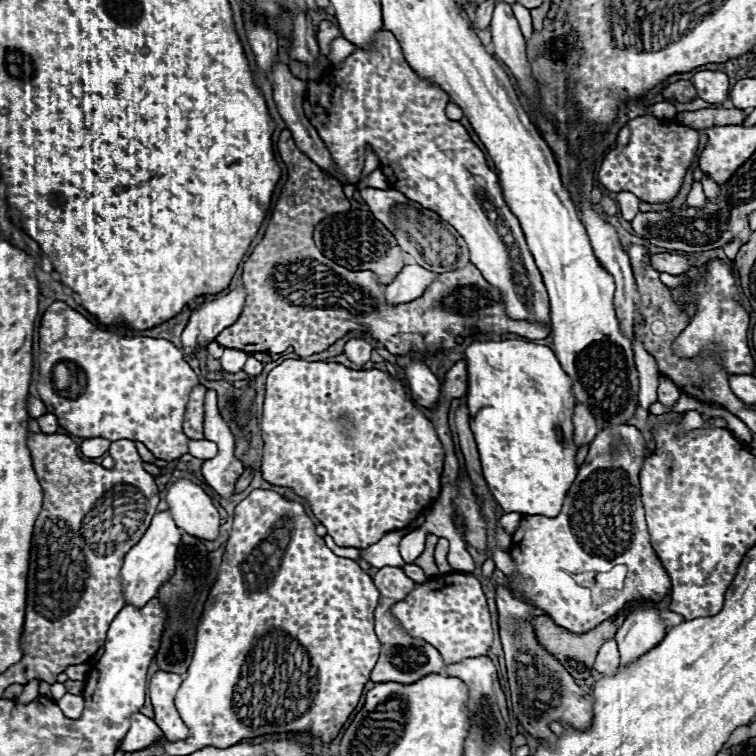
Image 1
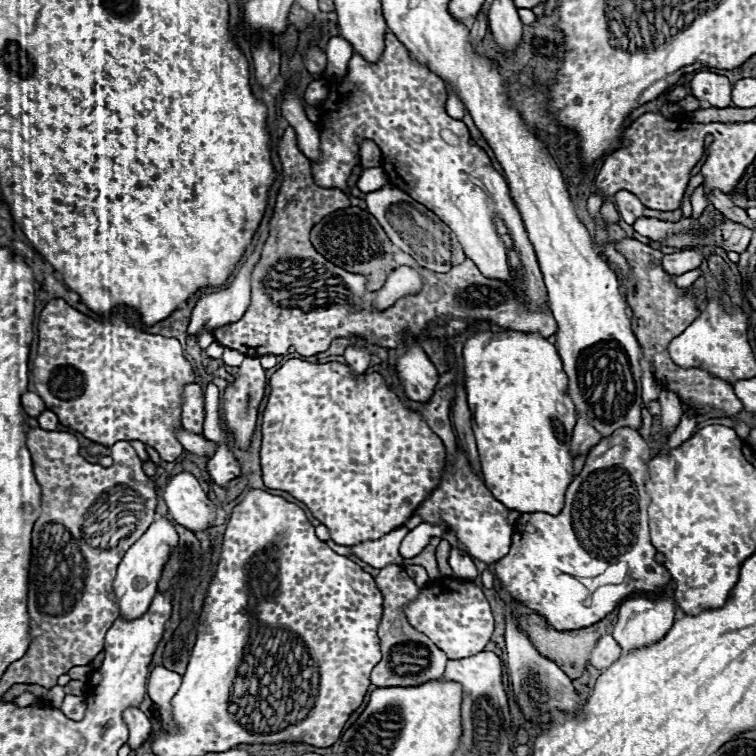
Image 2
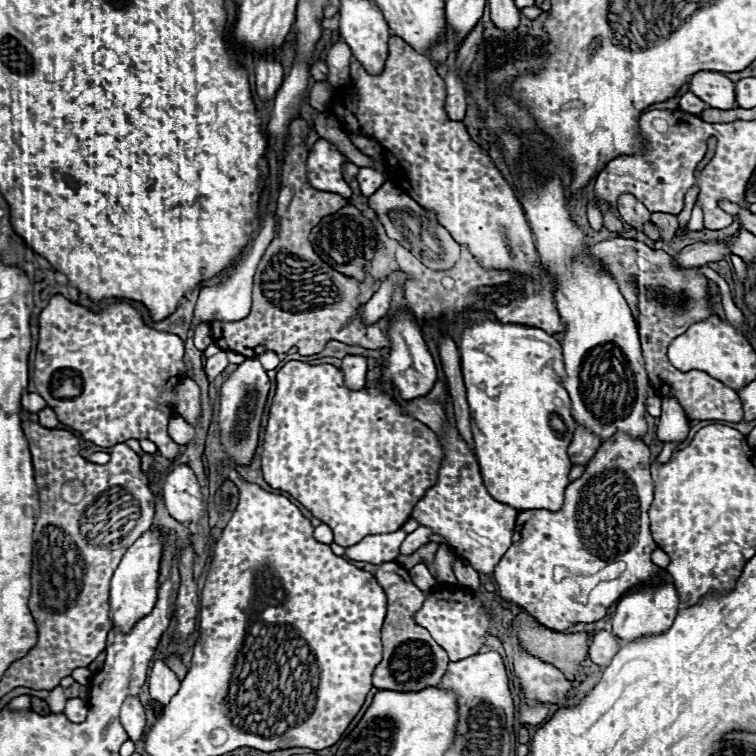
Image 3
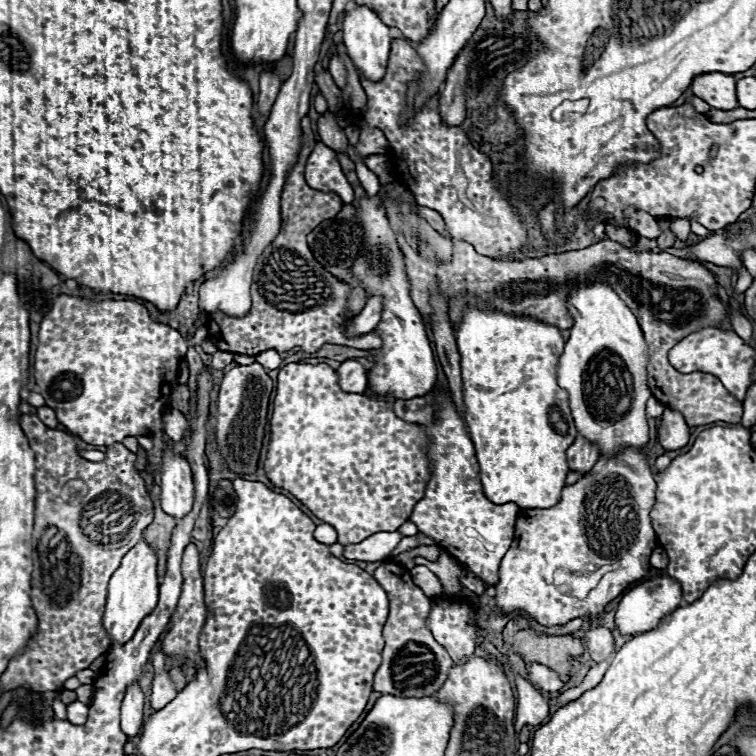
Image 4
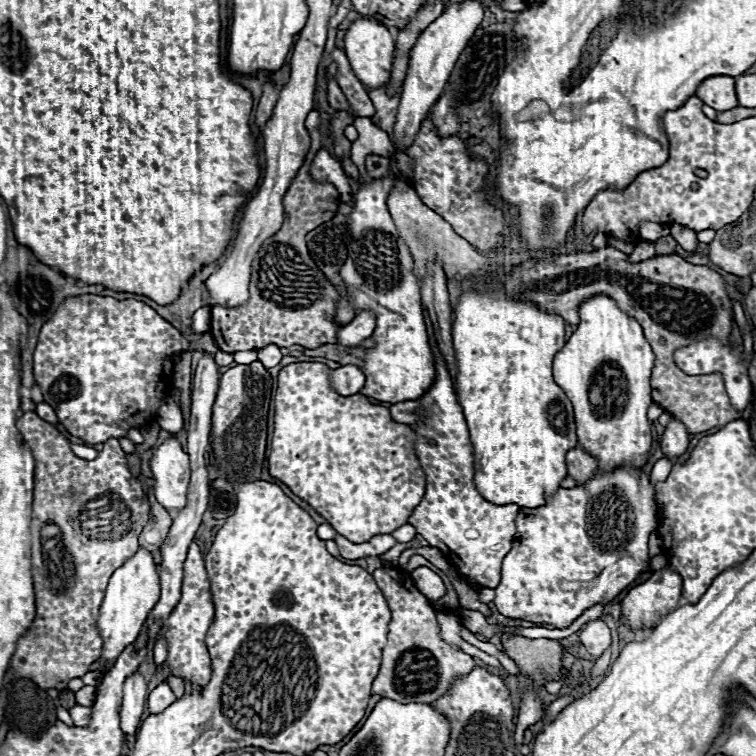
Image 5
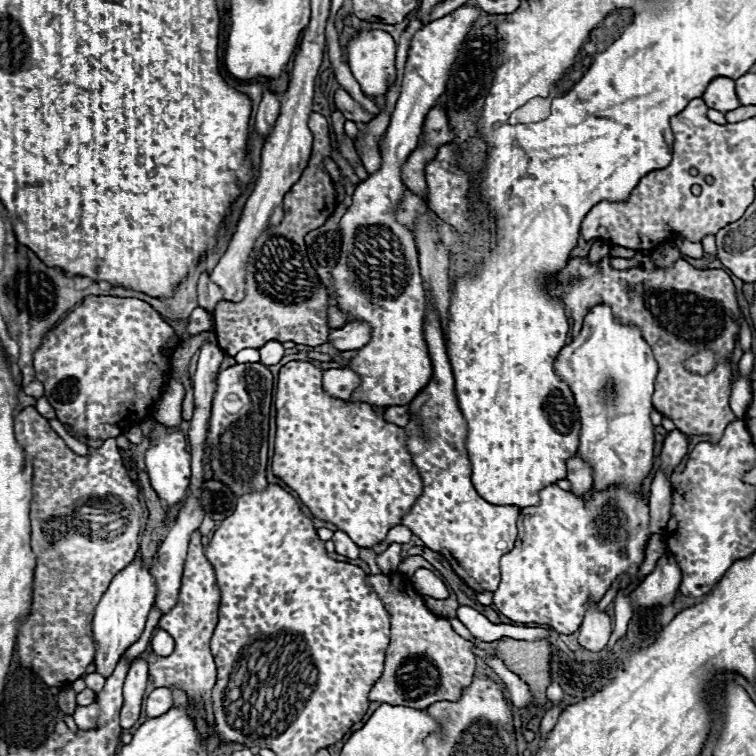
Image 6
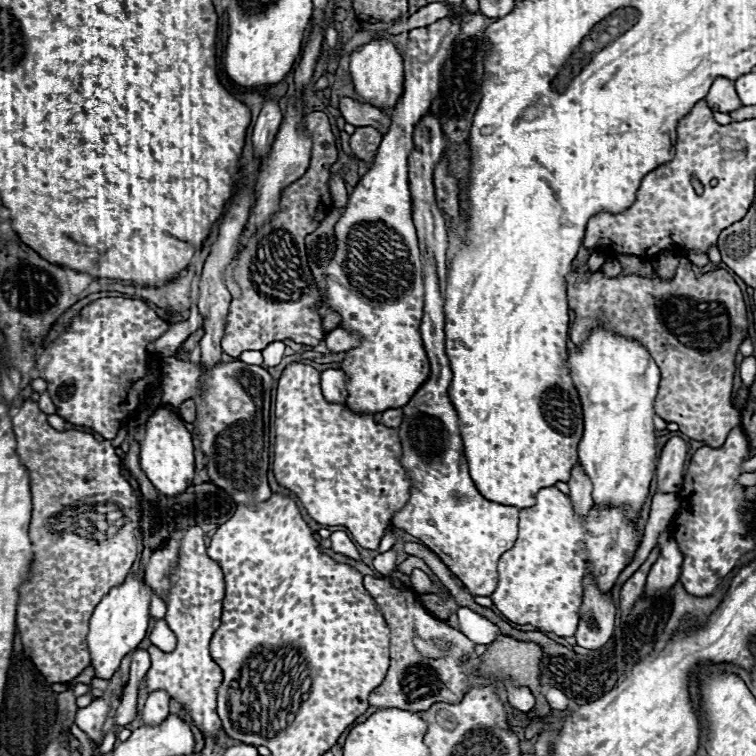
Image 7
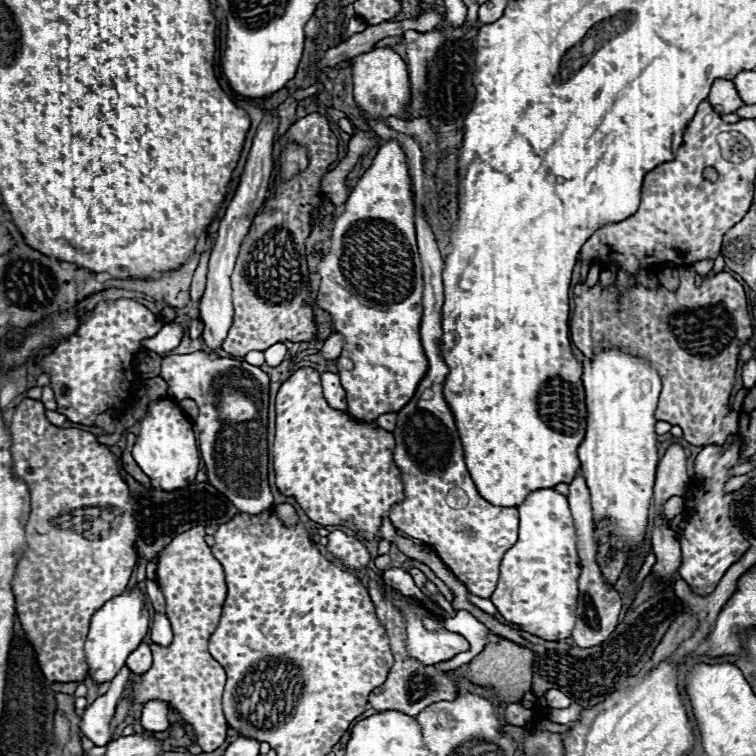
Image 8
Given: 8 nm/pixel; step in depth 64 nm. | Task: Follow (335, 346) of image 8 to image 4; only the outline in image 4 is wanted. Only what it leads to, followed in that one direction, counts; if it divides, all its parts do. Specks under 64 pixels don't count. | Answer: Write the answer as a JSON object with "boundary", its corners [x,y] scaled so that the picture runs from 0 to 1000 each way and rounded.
{"boundary":[[[505,392],[487,394],[481,410],[460,431],[460,442],[463,444],[474,444],[474,442],[481,442],[481,439],[492,439],[500,431],[500,426],[503,426],[505,410],[508,410],[508,394]]]}

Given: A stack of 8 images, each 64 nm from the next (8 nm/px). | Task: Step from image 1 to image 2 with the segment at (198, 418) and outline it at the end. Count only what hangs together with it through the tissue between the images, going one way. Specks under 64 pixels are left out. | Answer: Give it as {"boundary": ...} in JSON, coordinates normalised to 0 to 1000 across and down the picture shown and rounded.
{"boundary":[[[249,508],[249,513],[243,513],[241,566],[254,574],[267,574],[267,558],[270,558],[270,516],[262,508]]]}

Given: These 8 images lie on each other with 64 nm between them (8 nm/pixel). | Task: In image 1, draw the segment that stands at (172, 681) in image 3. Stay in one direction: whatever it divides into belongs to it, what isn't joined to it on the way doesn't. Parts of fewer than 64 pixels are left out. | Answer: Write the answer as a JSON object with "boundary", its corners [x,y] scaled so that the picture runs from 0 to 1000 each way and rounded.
{"boundary":[[[206,889],[198,899],[198,926],[204,937],[204,955],[214,963],[214,968],[225,981],[243,979],[251,974],[249,960],[238,952],[230,934],[230,923],[238,905],[241,905],[241,894],[225,892],[225,889]]]}

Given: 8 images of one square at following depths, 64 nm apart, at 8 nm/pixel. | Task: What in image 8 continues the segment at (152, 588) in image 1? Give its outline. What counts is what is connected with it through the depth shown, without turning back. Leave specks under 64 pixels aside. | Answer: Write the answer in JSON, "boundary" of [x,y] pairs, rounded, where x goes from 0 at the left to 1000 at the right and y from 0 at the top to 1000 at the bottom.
{"boundary":[[[183,775],[167,778],[161,786],[151,788],[148,794],[143,794],[135,804],[130,804],[124,810],[111,860],[114,860],[114,868],[116,868],[119,894],[127,905],[146,902],[156,892],[156,886],[167,878],[169,865],[193,841],[196,825],[198,825],[196,796],[193,796],[193,788],[188,786],[188,780]]]}

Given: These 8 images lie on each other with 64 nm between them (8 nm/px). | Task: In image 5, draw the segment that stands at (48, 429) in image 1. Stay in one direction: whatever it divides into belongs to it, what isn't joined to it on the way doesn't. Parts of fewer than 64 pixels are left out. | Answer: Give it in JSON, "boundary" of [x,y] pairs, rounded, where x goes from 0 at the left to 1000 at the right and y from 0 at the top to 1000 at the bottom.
{"boundary":[[[58,532],[48,537],[48,548],[50,548],[50,550],[58,556],[58,558],[63,558],[63,561],[71,561],[71,563],[77,561],[71,540],[66,540],[66,537],[63,537],[63,534],[58,534]]]}

